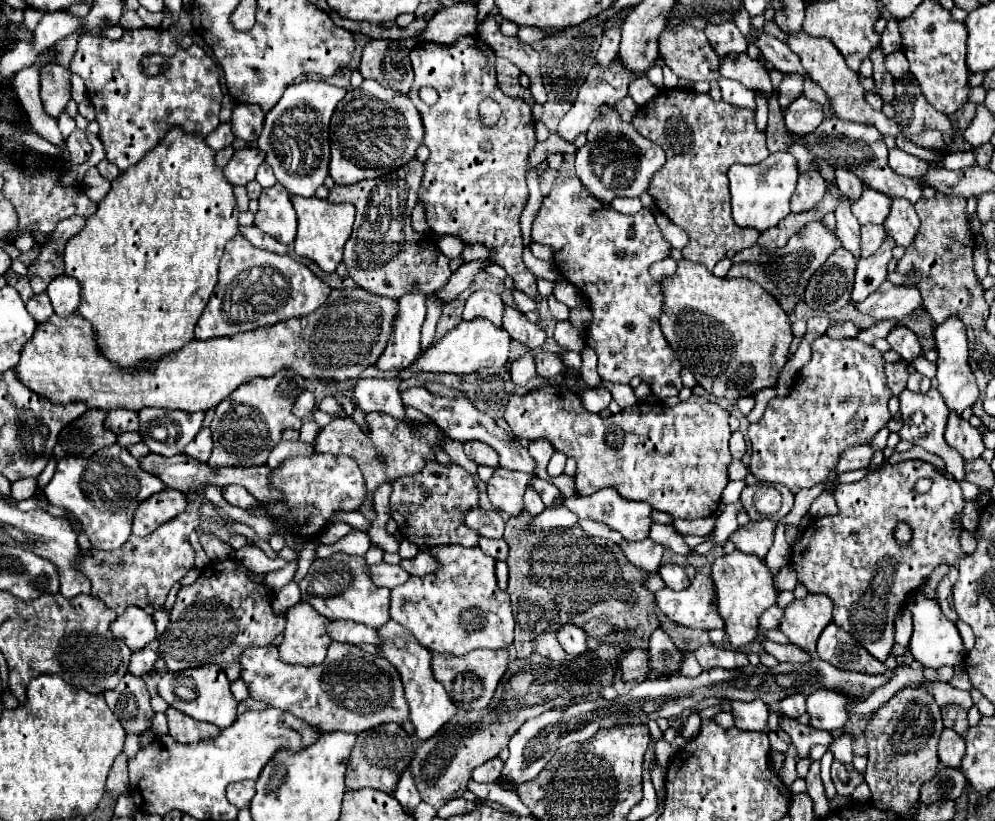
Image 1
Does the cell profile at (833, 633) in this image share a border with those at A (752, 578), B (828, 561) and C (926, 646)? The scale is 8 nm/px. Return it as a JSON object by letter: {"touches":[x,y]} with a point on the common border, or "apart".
{"A":"apart","B":{"touches":[858,641]},"C":"apart"}

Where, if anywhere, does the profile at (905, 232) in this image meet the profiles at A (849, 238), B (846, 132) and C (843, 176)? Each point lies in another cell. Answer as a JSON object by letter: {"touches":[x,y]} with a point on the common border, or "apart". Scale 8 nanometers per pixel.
{"A":"apart","B":{"touches":[904,198]},"C":"apart"}

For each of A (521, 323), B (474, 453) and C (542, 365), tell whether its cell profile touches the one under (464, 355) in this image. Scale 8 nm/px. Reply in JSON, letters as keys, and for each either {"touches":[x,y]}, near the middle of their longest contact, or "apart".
{"A":{"touches":[506,330]},"B":"apart","C":"apart"}

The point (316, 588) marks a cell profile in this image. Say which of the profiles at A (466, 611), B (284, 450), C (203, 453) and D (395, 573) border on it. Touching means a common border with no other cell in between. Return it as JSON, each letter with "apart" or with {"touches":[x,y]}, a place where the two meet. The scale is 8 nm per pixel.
{"A":{"touches":[389,605]},"B":"apart","C":"apart","D":{"touches":[376,583]}}

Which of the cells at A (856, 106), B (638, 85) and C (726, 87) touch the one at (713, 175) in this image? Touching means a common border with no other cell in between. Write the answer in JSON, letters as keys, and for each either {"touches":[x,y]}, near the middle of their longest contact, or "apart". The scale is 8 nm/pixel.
{"A":"apart","B":{"touches":[651,99]},"C":{"touches":[736,106]}}

